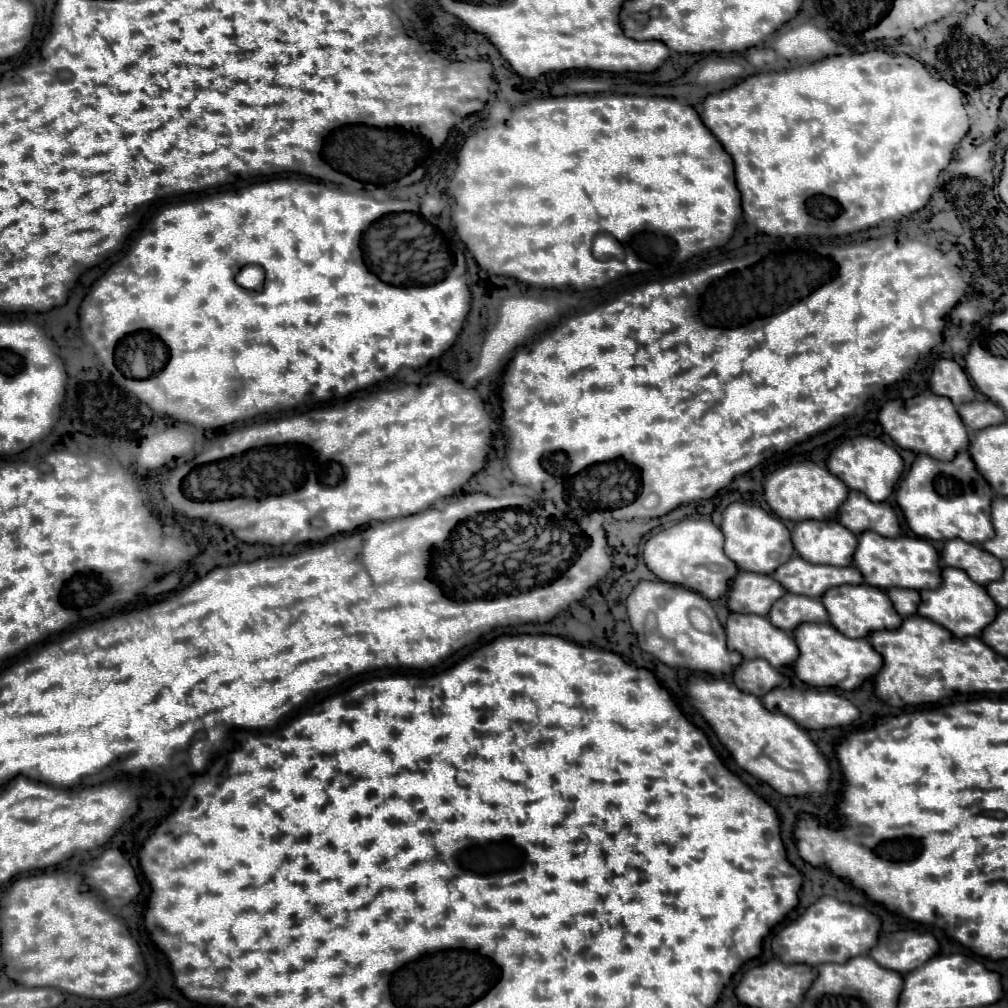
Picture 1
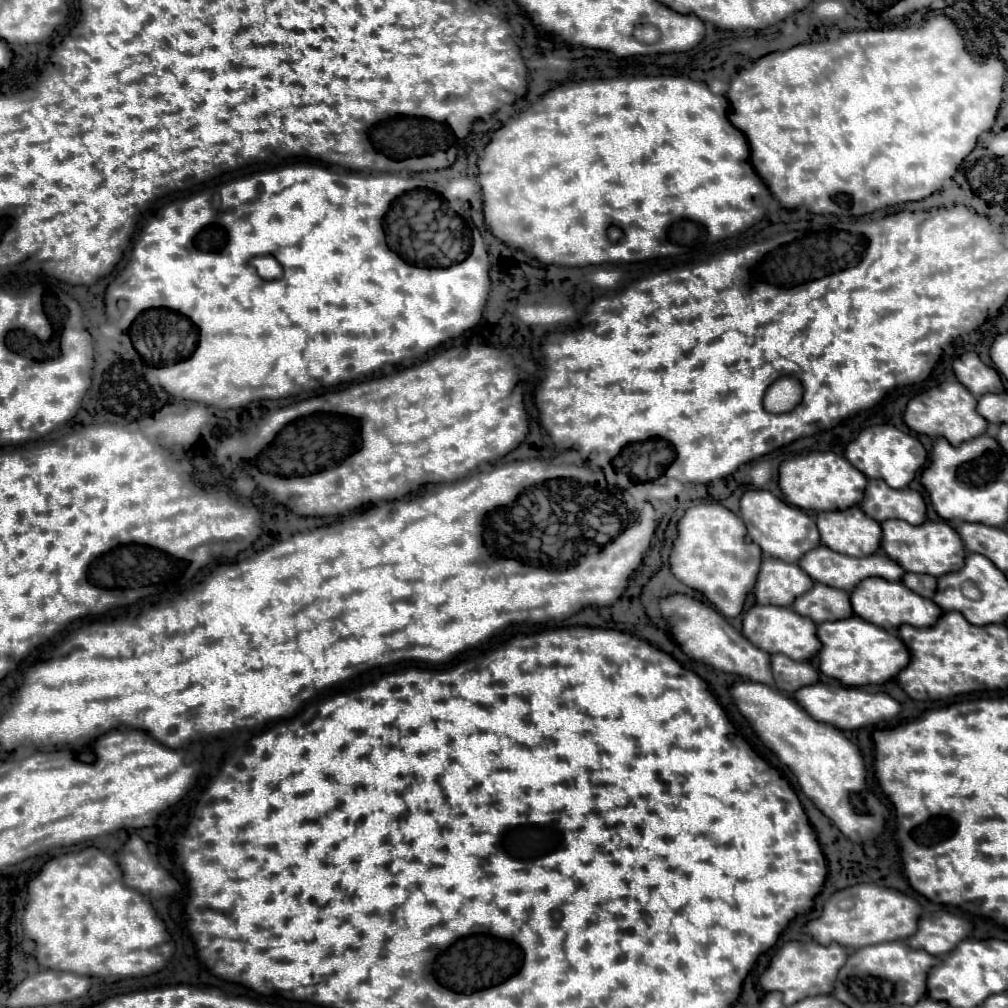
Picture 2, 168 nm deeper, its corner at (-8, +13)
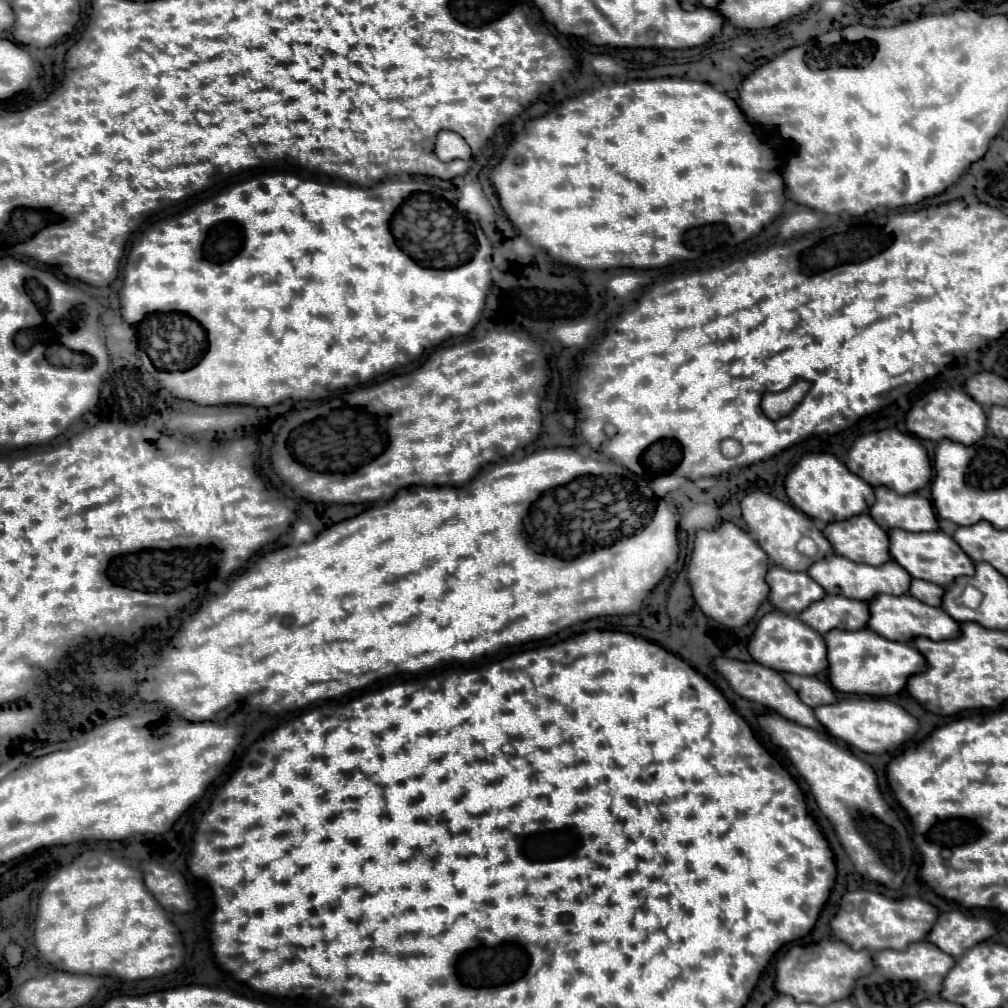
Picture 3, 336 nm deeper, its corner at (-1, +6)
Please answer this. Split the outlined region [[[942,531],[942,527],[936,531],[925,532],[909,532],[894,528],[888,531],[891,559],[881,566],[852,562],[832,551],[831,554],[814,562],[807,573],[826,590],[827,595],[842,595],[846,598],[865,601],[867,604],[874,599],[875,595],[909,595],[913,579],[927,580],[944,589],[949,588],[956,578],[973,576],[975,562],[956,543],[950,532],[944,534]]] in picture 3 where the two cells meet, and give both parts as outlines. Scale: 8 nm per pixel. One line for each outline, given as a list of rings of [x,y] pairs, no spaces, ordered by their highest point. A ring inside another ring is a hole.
[[[942,527],[936,531],[925,532],[909,532],[898,528],[889,530],[891,559],[906,569],[913,579],[927,580],[944,589],[949,588],[958,577],[973,576],[975,562],[956,543],[950,532],[944,534],[942,531]]]
[[[834,551],[814,562],[807,573],[826,590],[827,595],[842,595],[846,598],[865,601],[867,604],[871,599],[874,599],[875,595],[909,595],[910,584],[913,580],[910,573],[907,573],[907,570],[899,566],[898,562],[893,559],[881,566],[869,566],[868,564],[852,562],[845,556],[835,554]]]

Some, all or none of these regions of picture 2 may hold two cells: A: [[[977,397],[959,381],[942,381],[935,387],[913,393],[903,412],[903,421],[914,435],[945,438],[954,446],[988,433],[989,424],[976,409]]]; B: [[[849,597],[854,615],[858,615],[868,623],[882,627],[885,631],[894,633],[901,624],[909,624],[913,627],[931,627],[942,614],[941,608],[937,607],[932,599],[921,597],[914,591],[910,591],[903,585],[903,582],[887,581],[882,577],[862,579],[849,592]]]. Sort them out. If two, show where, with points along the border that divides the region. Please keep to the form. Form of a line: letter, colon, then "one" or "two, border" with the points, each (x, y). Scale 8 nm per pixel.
A: one
B: one

